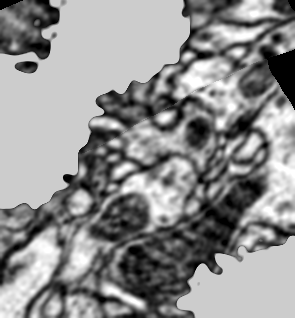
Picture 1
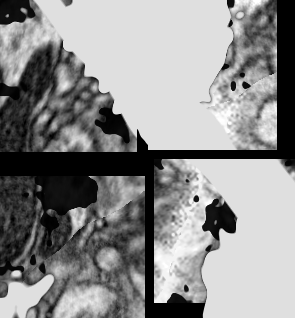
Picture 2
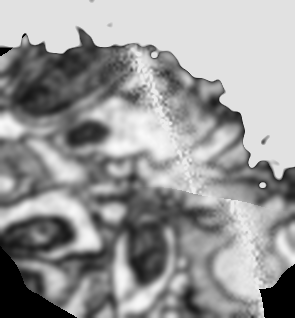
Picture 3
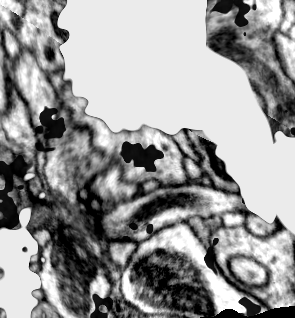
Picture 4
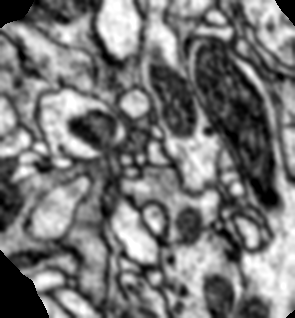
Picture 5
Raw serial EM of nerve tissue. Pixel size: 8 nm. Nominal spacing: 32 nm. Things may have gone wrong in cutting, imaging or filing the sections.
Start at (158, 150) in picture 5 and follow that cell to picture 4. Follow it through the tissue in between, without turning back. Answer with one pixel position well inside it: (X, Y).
(106, 183)

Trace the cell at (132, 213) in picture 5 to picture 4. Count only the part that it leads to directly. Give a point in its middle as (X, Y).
(31, 84)

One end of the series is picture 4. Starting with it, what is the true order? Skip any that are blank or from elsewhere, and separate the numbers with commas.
4, 3, 2, 1, 5

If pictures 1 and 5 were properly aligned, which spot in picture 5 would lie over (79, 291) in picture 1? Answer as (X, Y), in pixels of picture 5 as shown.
(176, 20)

